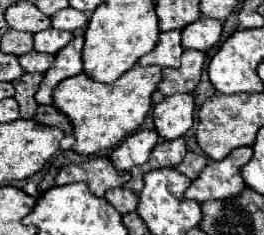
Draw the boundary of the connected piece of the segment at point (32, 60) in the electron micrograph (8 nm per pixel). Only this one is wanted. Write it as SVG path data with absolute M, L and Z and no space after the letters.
M29 51L29 53L25 53L25 55L19 57L19 65L27 73L45 73L53 65L53 61L55 61L53 55L37 53L37 51Z

